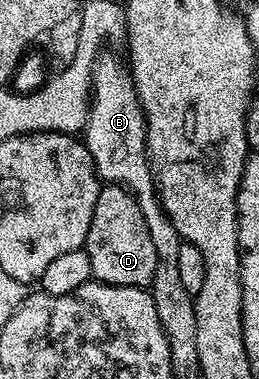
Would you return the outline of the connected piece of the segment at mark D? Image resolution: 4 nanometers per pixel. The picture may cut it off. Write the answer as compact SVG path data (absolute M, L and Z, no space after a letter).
M105 183L101 187L83 249L90 258L93 277L99 283L142 289L151 285L158 266L154 238L150 238L150 230L146 226L146 218L142 218L138 202L121 184Z

